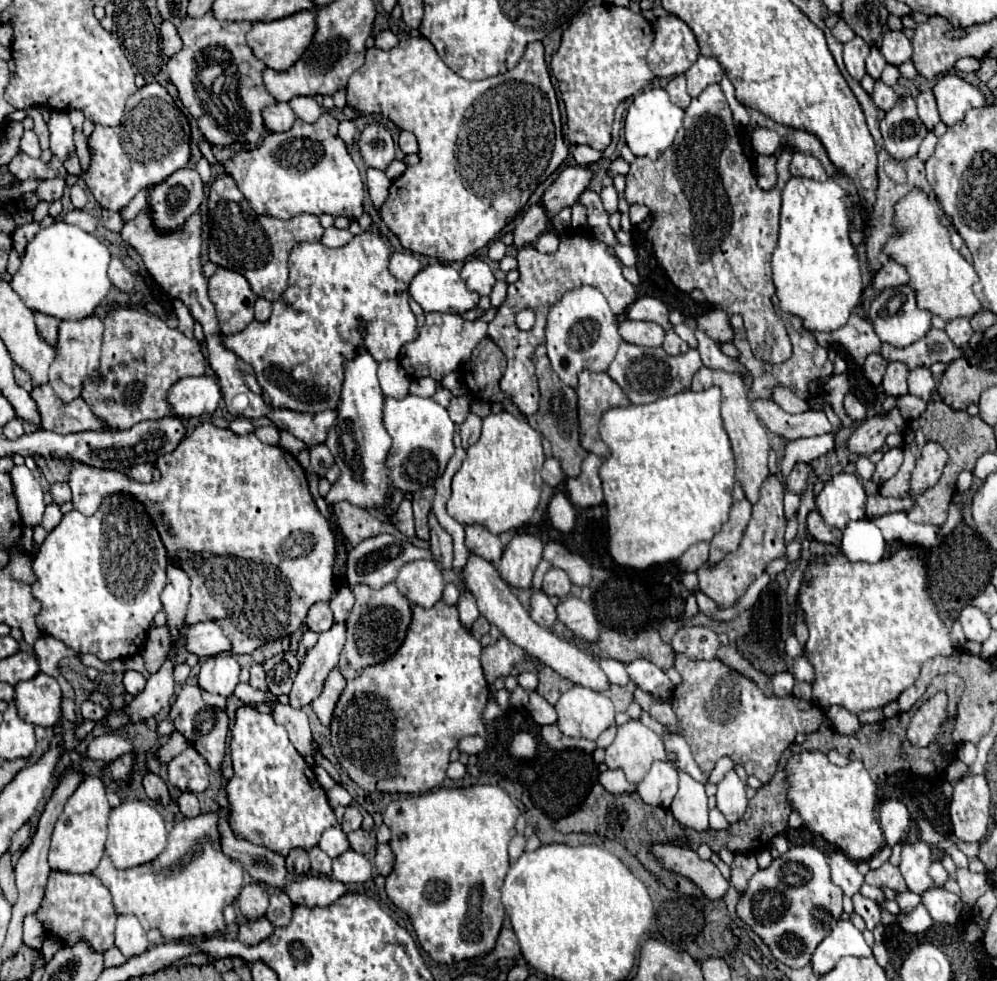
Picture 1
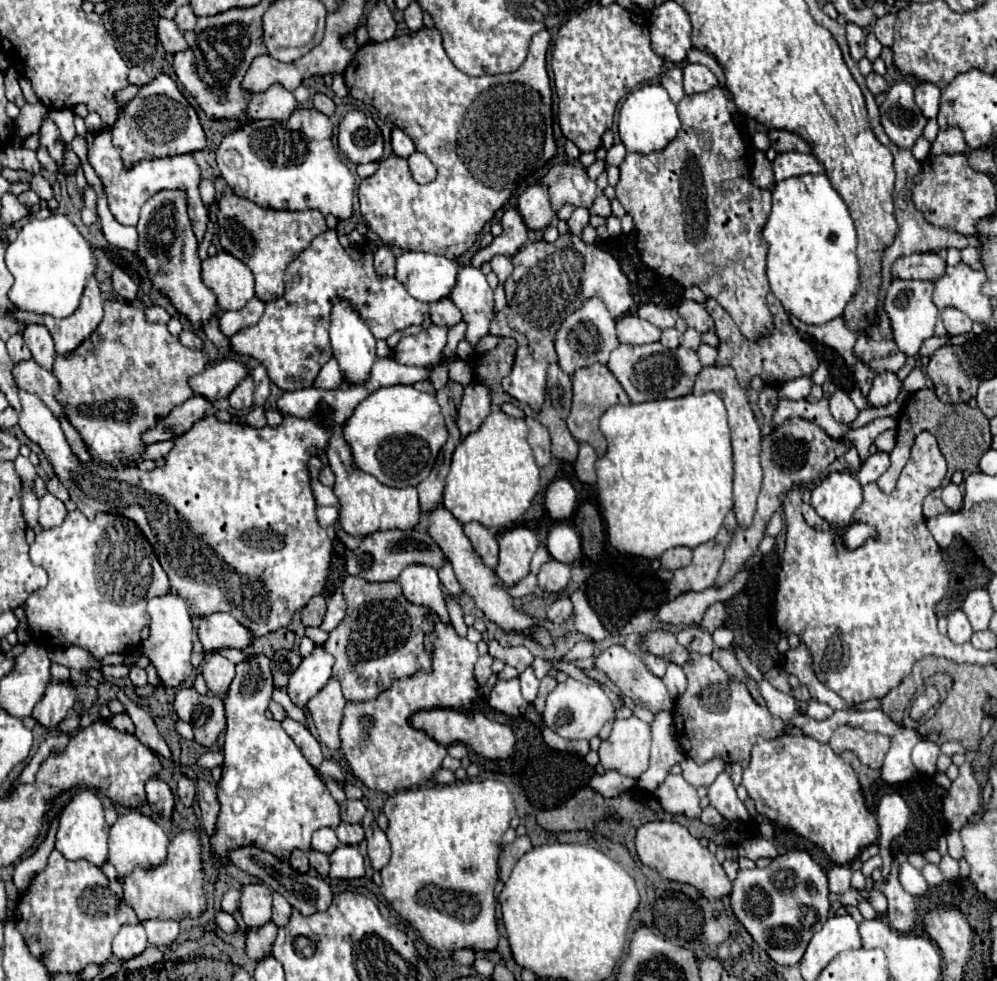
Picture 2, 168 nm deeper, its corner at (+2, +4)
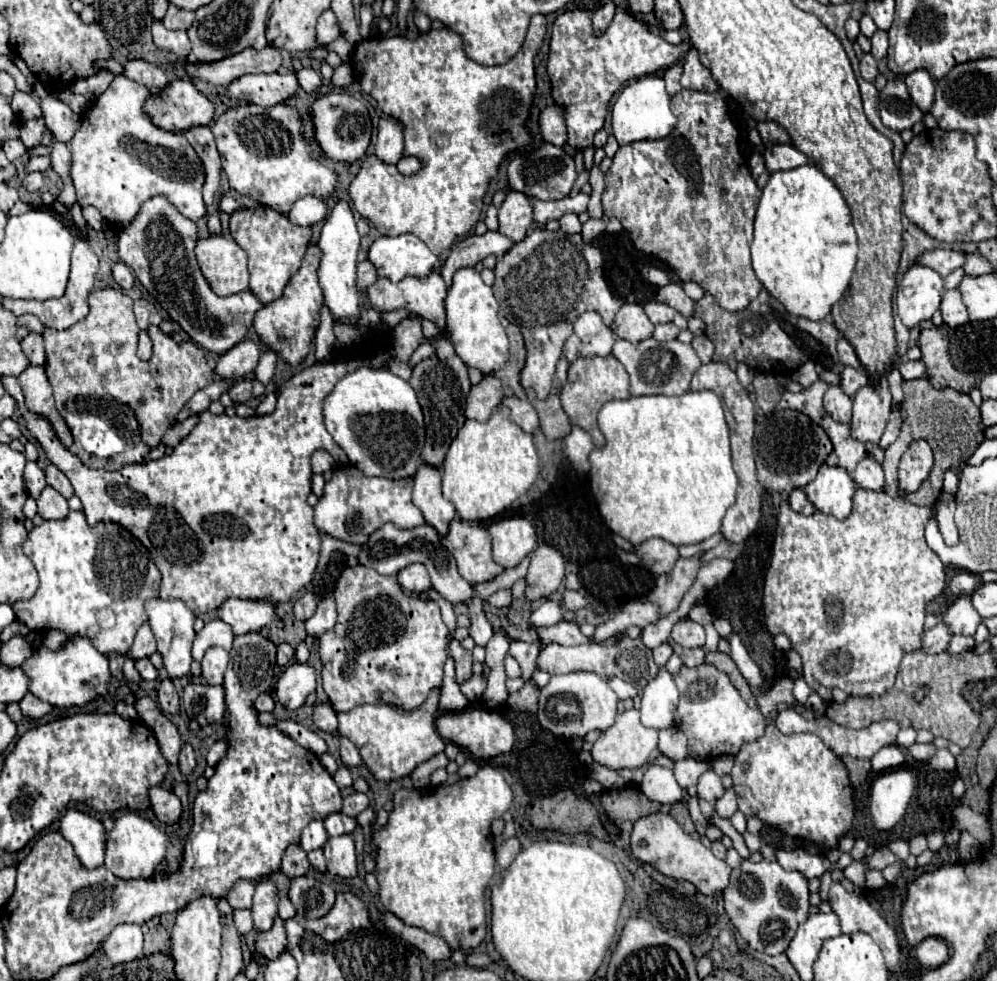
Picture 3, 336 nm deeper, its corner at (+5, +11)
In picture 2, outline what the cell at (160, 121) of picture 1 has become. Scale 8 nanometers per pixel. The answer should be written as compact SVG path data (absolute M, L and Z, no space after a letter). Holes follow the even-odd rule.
M158 75L150 83L142 85L132 103L124 107L118 121L112 125L112 143L120 147L124 167L132 167L132 163L140 163L144 159L162 159L202 151L206 147L206 137L194 107L182 97L176 83L168 75Z

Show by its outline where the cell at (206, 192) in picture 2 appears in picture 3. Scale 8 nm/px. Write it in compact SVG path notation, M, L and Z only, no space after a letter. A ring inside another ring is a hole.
M223 196L223 198L221 198L221 210L227 212L227 214L233 214L233 212L237 212L237 210L245 210L245 204L237 202L233 196Z

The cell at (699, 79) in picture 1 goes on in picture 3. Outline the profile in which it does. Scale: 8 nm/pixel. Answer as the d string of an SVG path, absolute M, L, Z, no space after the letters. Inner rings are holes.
M691 48L685 56L680 84L683 88L701 90L701 92L717 92L719 90L719 84L711 78L711 72L699 62L699 54L695 48Z

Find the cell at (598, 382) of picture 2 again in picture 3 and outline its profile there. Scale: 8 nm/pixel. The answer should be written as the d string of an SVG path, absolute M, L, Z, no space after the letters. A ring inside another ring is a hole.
M587 356L587 358L577 358L575 362L571 362L567 382L561 390L561 402L571 424L589 432L595 446L605 444L605 438L597 426L597 412L601 410L605 402L617 400L617 398L629 398L629 374L625 372L623 364L615 356L605 356L605 358Z

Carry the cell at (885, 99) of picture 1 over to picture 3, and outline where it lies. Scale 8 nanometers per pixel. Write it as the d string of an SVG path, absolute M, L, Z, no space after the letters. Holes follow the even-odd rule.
M865 54L859 62L859 72L867 82L873 82L877 76L877 60L871 54Z

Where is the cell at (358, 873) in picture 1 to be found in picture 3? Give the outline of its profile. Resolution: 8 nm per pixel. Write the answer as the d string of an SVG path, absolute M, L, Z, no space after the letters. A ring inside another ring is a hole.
M349 834L329 838L323 846L323 852L327 860L327 870L331 874L337 874L341 878L353 878L357 874L355 844Z

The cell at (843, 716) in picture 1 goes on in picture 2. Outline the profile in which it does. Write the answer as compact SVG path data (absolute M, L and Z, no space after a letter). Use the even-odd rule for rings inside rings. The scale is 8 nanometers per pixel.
M842 725L834 731L830 739L834 753L854 751L858 759L868 767L880 767L886 751L890 749L890 739L882 733L868 733L856 725Z

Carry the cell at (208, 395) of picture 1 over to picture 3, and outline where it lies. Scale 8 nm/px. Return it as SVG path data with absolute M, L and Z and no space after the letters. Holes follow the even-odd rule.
M243 340L219 358L215 372L221 378L241 380L241 378L253 374L255 366L259 362L259 356L261 356L259 344L253 342L253 340Z

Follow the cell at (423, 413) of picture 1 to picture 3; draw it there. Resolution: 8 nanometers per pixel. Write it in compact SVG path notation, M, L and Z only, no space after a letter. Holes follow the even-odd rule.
M367 364L347 372L325 396L323 422L333 440L347 452L351 464L365 476L391 480L411 478L421 462L425 426L415 390L389 370Z

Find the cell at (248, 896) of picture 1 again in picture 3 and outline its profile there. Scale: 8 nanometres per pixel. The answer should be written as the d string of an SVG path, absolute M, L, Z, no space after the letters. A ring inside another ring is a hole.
M267 878L259 880L255 896L253 896L253 908L251 908L255 928L269 930L273 926L273 920L277 916L277 904L279 904L277 886Z

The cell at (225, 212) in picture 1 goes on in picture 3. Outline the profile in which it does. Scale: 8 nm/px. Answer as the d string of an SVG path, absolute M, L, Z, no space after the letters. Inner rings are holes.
M251 208L243 212L235 212L231 216L231 234L235 242L249 256L249 290L263 302L269 304L283 296L283 288L289 278L301 268L303 256L307 252L307 244L311 240L311 228L293 226L285 214L279 214L271 208Z

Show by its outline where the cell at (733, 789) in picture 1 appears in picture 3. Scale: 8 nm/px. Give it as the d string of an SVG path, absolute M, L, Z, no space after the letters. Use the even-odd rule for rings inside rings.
M709 770L709 772L699 776L699 782L697 782L697 794L699 794L699 798L715 804L723 796L723 792L725 792L725 788L721 784L721 778L713 770Z

